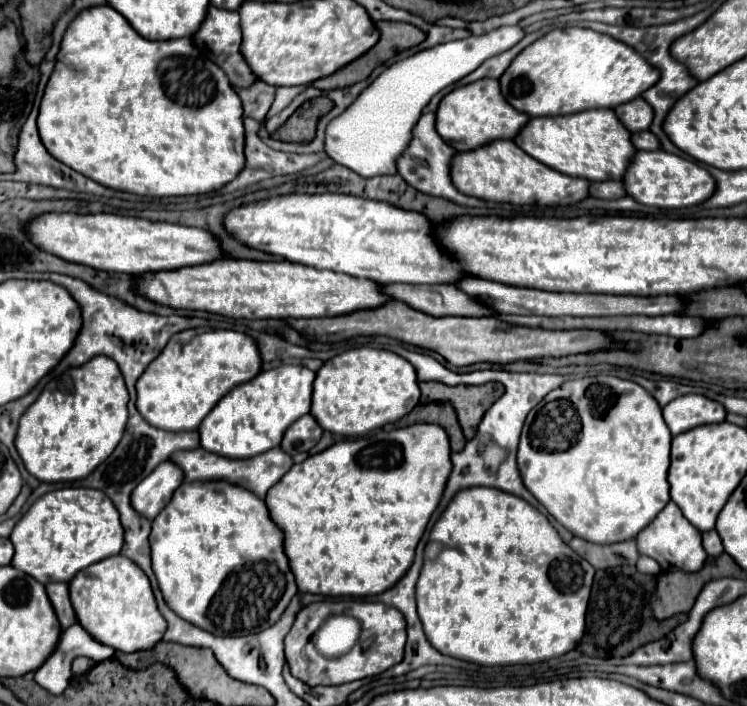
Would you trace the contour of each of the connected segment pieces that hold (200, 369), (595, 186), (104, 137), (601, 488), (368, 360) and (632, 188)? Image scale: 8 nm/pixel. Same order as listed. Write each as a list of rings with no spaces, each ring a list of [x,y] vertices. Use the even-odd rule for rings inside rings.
[[[208,327],[180,331],[138,379],[138,411],[152,427],[164,431],[194,431],[232,387],[256,377],[260,367],[258,347],[254,339],[244,333]]]
[[[596,181],[590,185],[590,197],[596,199],[618,199],[624,197],[622,181]]]
[[[110,5],[102,7],[88,7],[78,19],[72,19],[64,37],[60,51],[56,55],[54,71],[48,79],[48,85],[44,89],[44,97],[40,103],[38,113],[38,131],[44,147],[54,155],[58,161],[70,165],[74,171],[94,179],[96,183],[102,183],[104,187],[128,191],[136,195],[152,195],[152,197],[168,197],[168,195],[194,195],[194,193],[208,193],[216,191],[222,185],[230,183],[240,169],[244,167],[244,125],[242,125],[242,103],[238,95],[234,93],[230,81],[226,79],[226,73],[208,57],[204,57],[192,43],[192,39],[168,39],[168,41],[148,41],[140,37],[130,23],[114,11]]]
[[[594,375],[594,377],[584,377],[584,379],[574,379],[574,381],[566,381],[562,387],[550,391],[526,417],[524,423],[524,431],[520,437],[520,447],[518,447],[518,469],[522,475],[522,481],[526,485],[526,489],[548,509],[548,513],[560,523],[564,525],[572,535],[582,537],[590,543],[618,543],[618,541],[626,541],[626,539],[634,539],[670,501],[670,493],[668,493],[668,481],[666,481],[666,473],[668,473],[668,465],[670,465],[670,441],[672,435],[668,431],[668,425],[662,419],[662,409],[656,403],[656,399],[638,383],[634,381],[626,381],[620,377],[610,377],[610,375]]]
[[[350,349],[328,359],[314,379],[312,415],[324,431],[342,437],[360,437],[372,429],[396,423],[420,399],[414,367],[400,355],[384,349]]]
[[[638,151],[630,159],[630,165],[624,173],[626,195],[634,201],[660,209],[682,209],[706,201],[714,193],[712,175],[698,163],[666,153],[666,151]]]

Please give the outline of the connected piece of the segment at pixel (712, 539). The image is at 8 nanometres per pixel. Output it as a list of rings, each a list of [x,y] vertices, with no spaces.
[[[716,531],[702,533],[702,545],[704,545],[704,551],[708,555],[712,555],[712,557],[716,557],[716,555],[722,553],[722,541],[720,541],[720,537],[718,537]]]

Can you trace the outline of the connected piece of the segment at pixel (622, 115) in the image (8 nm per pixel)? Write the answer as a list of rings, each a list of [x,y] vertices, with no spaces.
[[[638,97],[634,101],[628,101],[624,105],[614,107],[614,113],[620,119],[620,123],[628,131],[632,131],[632,133],[646,131],[650,127],[650,123],[652,123],[652,117],[654,117],[652,107],[642,97]]]

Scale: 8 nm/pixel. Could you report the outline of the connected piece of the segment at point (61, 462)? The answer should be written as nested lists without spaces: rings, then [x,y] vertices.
[[[104,355],[54,377],[20,419],[16,449],[30,475],[46,483],[90,475],[118,445],[128,419],[128,391],[118,365]]]

